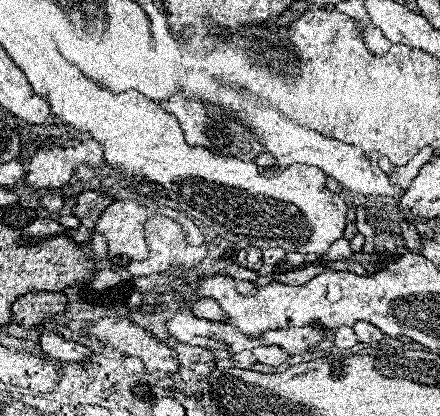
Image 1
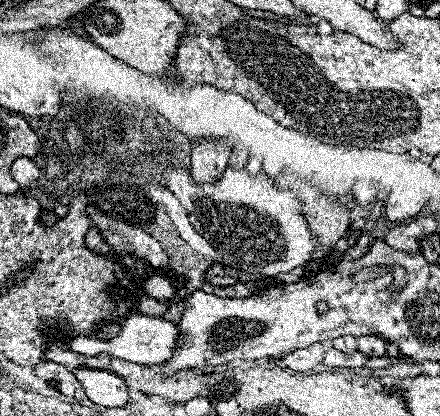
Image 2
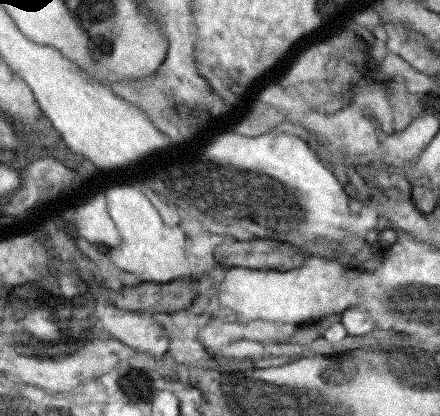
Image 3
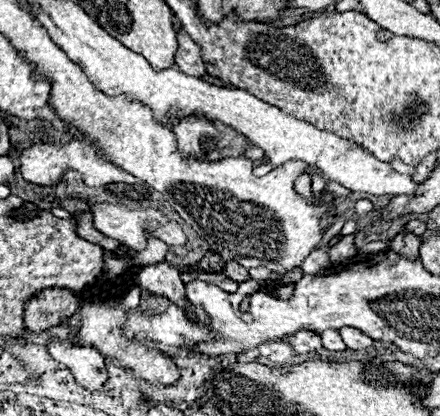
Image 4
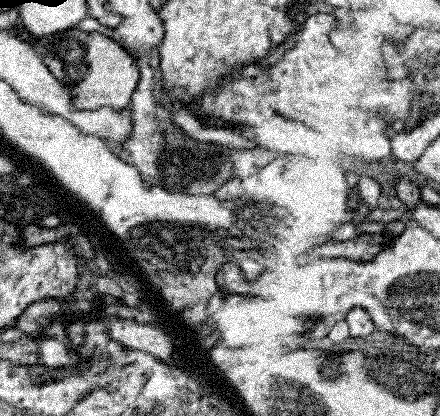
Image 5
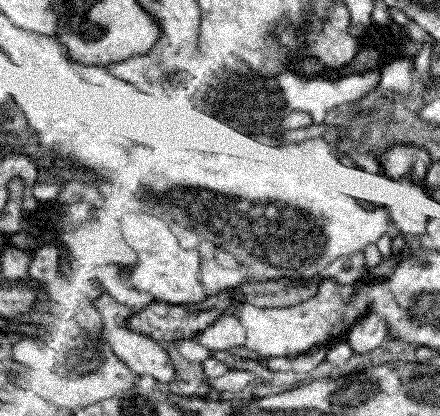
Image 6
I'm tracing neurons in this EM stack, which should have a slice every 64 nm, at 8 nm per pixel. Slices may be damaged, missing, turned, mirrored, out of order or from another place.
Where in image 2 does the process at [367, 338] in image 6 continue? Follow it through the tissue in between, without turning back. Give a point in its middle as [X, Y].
[370, 345]

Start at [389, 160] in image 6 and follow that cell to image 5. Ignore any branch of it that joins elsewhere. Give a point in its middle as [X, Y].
[408, 191]

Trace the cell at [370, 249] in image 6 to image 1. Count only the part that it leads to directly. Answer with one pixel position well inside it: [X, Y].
[341, 250]

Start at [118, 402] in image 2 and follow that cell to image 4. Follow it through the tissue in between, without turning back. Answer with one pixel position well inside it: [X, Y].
[88, 368]

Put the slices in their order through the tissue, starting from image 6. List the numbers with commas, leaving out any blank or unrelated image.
6, 3, 5, 1, 4, 2

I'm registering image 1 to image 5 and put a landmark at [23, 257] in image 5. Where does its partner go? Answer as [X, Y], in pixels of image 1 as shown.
[8, 258]

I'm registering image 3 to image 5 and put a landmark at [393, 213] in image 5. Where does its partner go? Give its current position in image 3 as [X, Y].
[383, 221]

